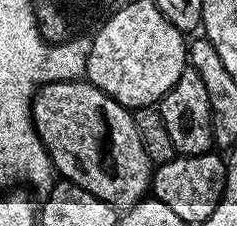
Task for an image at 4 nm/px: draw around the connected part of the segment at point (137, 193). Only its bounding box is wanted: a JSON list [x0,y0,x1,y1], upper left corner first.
[32,80,152,208]

